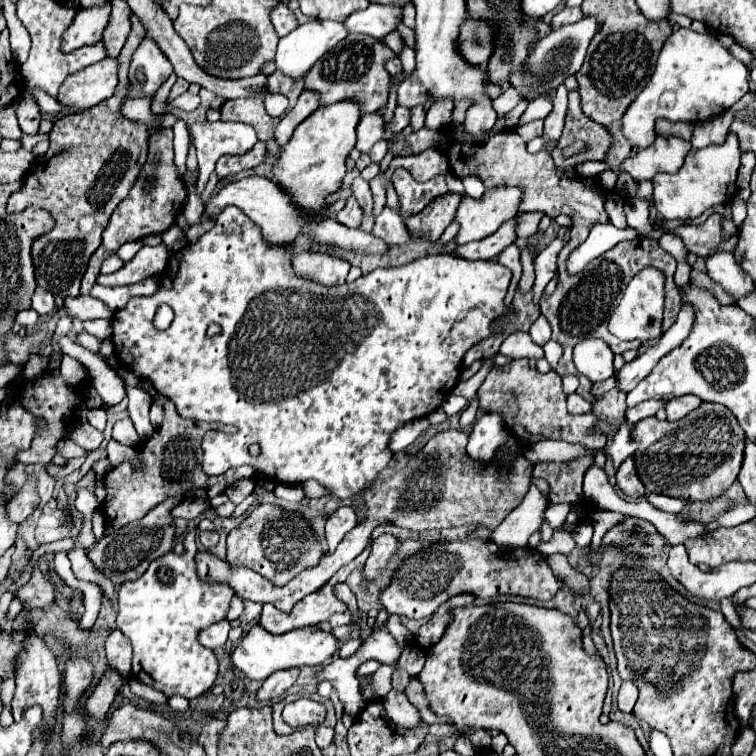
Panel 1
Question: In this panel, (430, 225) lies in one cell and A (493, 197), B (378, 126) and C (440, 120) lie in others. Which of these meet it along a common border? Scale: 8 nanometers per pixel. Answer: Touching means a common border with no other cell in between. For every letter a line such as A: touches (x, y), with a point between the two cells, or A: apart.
A: touches (457, 207)
B: apart
C: apart

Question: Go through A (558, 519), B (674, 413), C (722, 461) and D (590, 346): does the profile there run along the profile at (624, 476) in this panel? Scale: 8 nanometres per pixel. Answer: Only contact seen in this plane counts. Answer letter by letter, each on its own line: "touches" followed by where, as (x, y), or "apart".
A: apart
B: apart
C: touches (638, 475)
D: apart

